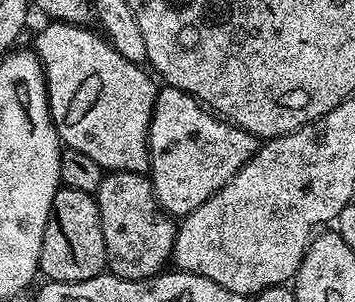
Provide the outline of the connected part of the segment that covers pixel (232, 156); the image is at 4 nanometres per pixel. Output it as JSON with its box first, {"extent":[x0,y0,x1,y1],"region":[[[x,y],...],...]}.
{"extent":[147,85,260,217],"region":[[[163,85],[156,90],[147,134],[151,158],[149,178],[157,201],[168,215],[182,217],[193,213],[197,205],[220,191],[255,156],[260,146],[254,135],[217,117],[181,89]]]}

